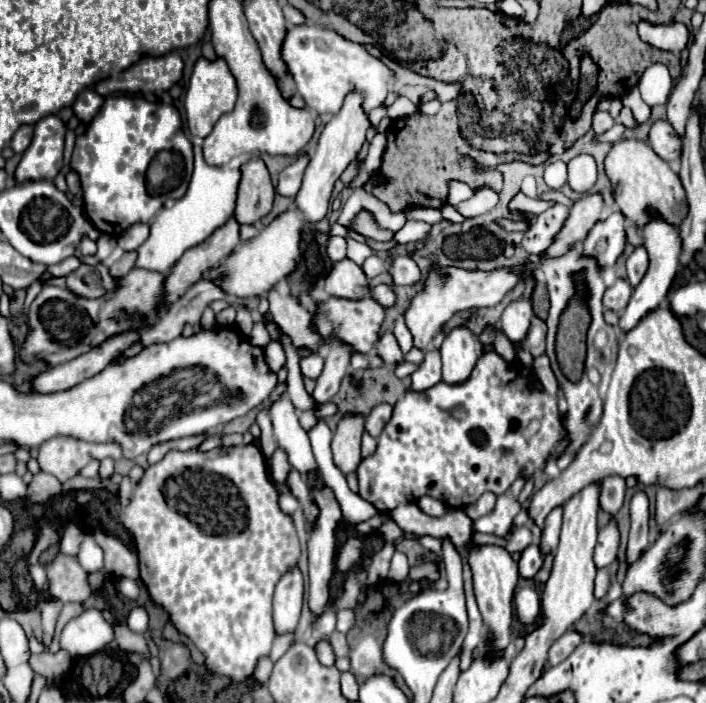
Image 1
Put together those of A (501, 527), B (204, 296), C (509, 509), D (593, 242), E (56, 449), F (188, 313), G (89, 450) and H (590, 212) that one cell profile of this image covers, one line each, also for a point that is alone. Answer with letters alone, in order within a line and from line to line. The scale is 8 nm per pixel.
A C
B F
D
E G
H

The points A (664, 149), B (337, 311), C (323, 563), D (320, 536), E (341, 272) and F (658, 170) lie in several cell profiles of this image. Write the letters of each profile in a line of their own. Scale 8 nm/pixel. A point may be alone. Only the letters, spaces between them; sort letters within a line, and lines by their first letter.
A
B
C D
E
F

